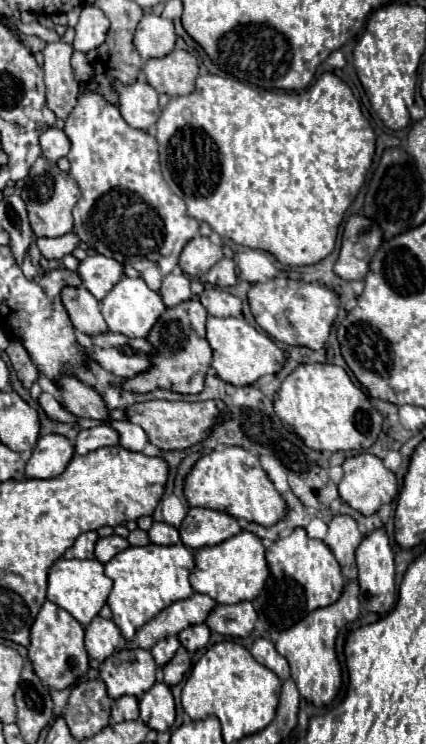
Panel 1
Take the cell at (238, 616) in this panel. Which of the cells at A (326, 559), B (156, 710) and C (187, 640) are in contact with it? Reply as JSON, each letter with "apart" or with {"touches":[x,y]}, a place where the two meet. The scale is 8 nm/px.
{"A":{"touches":[255,611]},"B":"apart","C":{"touches":[208,628]}}

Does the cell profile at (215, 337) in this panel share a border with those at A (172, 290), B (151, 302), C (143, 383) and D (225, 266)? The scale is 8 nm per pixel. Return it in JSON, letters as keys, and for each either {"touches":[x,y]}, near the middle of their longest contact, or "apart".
{"A":"apart","B":"apart","C":{"touches":[208,343]},"D":"apart"}

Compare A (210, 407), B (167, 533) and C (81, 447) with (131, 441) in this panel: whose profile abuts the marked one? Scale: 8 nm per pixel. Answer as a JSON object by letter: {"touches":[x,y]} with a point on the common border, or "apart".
{"A":{"touches":[142,428]},"B":"apart","C":{"touches":[116,430]}}

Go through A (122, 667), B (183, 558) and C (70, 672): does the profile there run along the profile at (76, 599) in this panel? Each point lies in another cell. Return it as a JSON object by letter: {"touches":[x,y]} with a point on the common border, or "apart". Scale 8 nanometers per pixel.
{"A":"apart","B":{"touches":[111,581]},"C":{"touches":[67,611]}}

